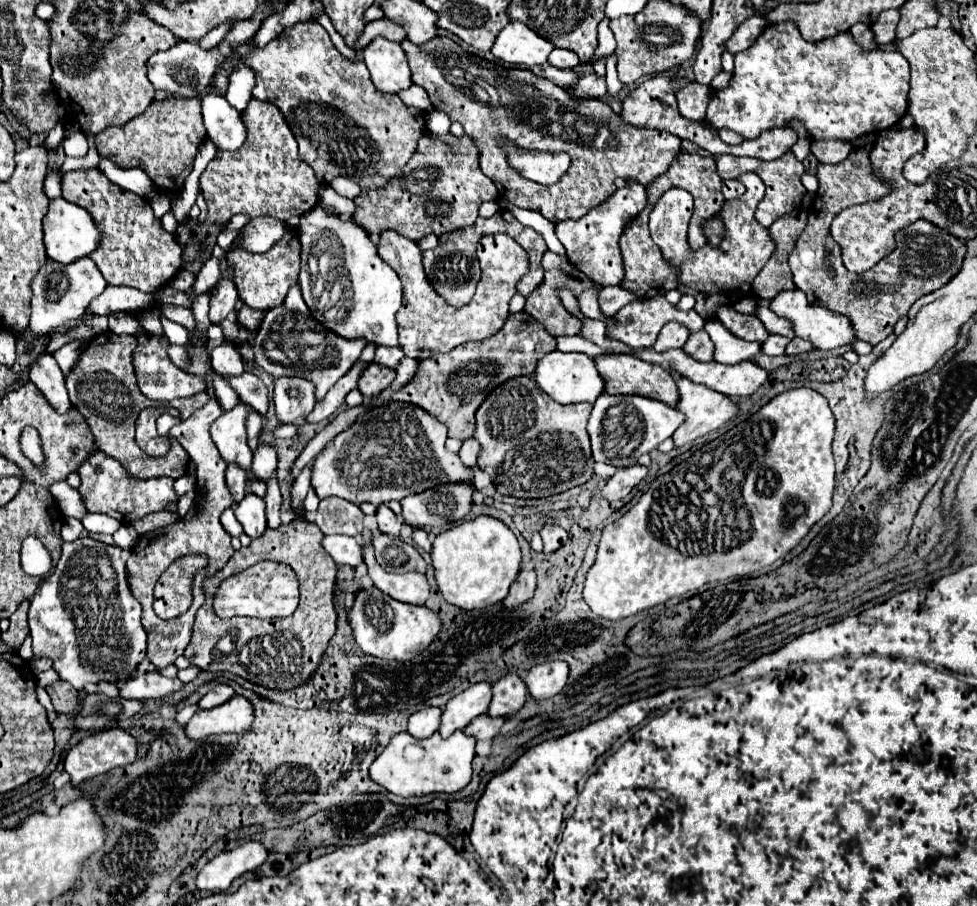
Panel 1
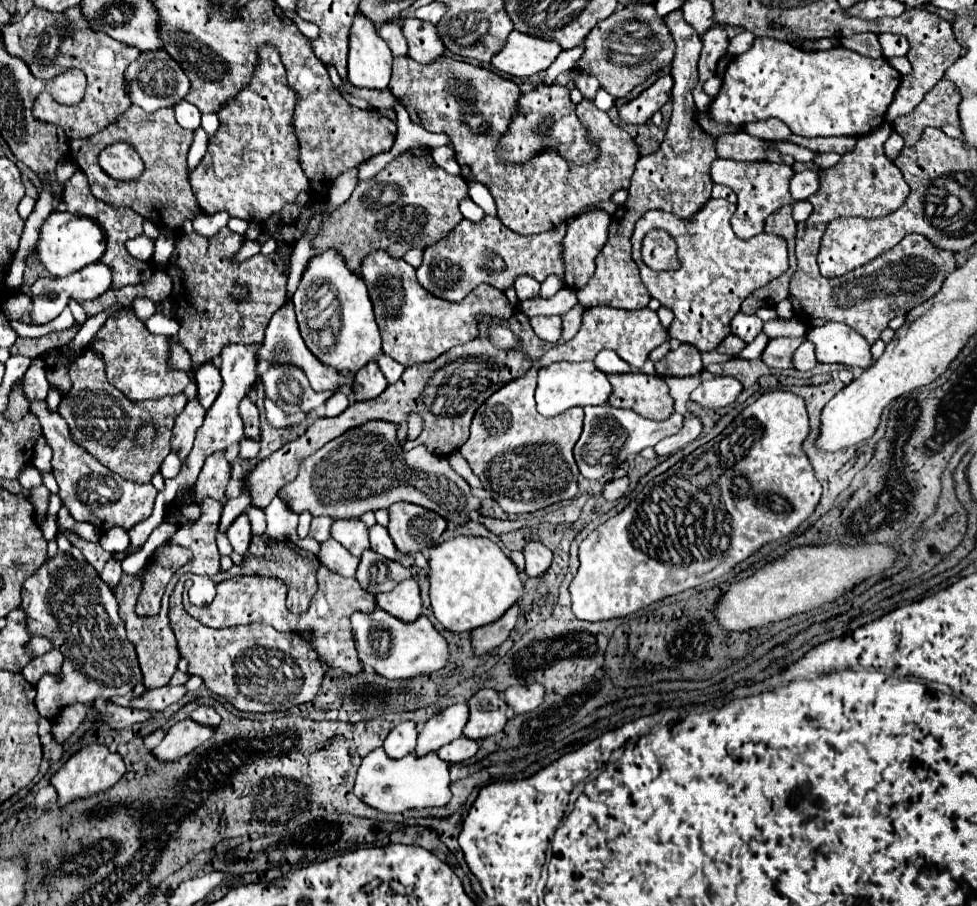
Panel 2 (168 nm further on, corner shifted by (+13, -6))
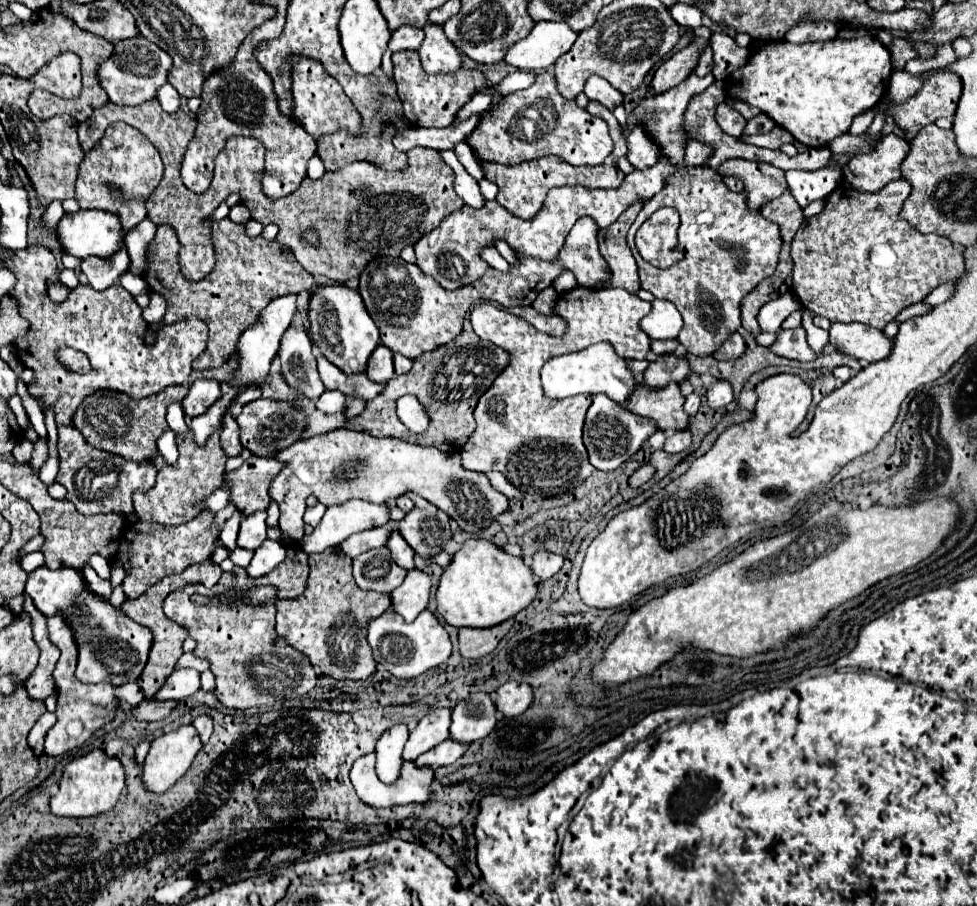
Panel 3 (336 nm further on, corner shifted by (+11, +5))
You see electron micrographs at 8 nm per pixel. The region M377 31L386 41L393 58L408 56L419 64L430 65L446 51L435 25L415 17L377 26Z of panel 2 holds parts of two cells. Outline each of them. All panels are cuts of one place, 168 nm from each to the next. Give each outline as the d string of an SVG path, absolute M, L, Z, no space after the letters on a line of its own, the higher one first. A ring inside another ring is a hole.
M402 18L402 32L408 42L408 57L419 64L430 65L444 56L446 46L435 25L413 18Z
M402 21L377 26L378 34L386 41L393 58L408 56L408 42L402 27Z

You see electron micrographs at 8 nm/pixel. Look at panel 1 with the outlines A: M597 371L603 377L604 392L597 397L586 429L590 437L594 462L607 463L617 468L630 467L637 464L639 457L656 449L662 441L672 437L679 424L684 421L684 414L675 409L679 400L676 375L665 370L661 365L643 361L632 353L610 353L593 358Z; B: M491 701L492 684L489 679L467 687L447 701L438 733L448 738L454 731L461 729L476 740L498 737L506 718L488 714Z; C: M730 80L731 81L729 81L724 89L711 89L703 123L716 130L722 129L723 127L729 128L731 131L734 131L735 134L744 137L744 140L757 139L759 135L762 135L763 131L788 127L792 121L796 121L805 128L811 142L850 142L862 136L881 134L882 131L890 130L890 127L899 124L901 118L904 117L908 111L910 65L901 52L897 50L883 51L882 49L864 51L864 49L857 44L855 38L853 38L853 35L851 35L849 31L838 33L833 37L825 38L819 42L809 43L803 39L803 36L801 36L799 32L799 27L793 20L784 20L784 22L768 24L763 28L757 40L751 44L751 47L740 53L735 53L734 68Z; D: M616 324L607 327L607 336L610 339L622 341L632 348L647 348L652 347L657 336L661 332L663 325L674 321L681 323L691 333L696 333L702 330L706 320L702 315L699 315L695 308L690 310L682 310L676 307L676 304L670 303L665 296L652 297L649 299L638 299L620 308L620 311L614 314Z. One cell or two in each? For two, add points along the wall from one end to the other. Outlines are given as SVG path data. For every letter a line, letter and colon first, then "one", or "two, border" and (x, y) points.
A: two, border (604, 392), (609, 394), (642, 394), (674, 406)
B: two, border (487, 712), (476, 715), (466, 725), (464, 730)
C: one
D: one

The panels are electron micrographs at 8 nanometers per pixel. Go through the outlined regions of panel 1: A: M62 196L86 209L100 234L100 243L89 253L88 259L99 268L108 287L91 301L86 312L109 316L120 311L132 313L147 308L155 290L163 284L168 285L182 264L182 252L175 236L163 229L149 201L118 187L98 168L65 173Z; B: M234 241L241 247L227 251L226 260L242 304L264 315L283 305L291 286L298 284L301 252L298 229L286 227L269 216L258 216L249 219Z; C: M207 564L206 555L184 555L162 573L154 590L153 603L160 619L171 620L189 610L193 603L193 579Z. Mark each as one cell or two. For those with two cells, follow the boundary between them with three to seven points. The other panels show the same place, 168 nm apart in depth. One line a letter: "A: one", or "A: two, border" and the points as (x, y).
A: two, border (108, 286), (128, 286), (152, 295)
B: two, border (285, 226), (283, 234), (268, 249), (262, 252), (250, 252), (240, 247)
C: one

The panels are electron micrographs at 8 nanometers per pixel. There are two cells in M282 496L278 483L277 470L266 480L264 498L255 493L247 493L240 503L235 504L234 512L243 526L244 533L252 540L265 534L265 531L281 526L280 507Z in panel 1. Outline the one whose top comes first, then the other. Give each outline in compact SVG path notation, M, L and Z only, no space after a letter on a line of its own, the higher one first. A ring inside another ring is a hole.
M277 470L273 471L271 477L266 480L266 494L264 504L266 506L267 526L270 529L277 529L281 526L280 507L282 496L278 483Z
M248 492L240 503L235 504L234 512L251 540L265 534L268 526L264 498Z

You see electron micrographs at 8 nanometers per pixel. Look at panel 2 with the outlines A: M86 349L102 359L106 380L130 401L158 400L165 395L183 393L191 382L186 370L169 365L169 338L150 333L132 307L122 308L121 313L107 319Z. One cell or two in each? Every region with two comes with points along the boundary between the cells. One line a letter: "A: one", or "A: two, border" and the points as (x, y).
A: one

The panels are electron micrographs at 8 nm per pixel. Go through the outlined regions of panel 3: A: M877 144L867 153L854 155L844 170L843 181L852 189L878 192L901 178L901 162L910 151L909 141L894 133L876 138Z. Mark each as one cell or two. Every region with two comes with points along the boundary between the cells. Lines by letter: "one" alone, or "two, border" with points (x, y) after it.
A: one

